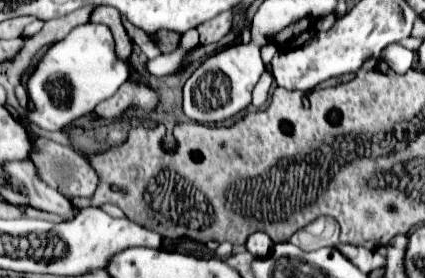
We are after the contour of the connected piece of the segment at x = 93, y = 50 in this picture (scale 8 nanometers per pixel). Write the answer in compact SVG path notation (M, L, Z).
M79 25L65 39L49 47L31 73L27 91L35 107L27 113L27 117L31 123L47 131L63 129L71 121L91 113L101 101L109 99L127 81L127 71L127 63L115 57L115 43L107 25Z

